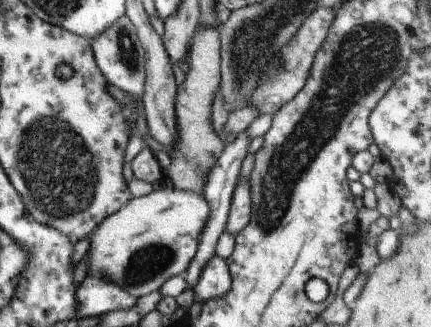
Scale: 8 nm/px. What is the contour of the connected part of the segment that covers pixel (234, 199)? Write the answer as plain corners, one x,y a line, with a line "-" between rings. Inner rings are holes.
241,178
232,190
224,232
231,234
233,237
239,234
249,222
251,214
250,192
249,178

